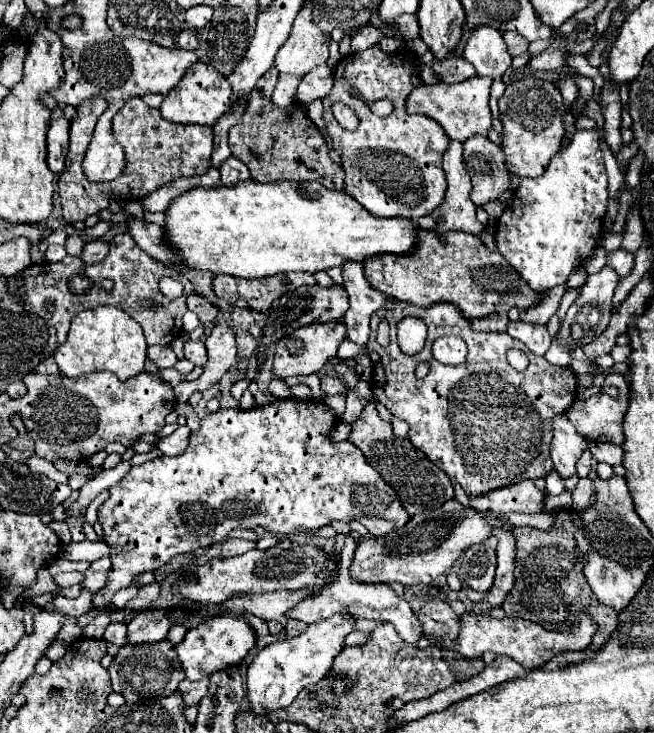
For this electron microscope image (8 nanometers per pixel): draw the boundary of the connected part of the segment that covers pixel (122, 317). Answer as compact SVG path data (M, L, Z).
M100 306L94 310L84 310L72 318L68 338L62 346L56 348L54 360L58 368L68 378L78 378L88 372L110 370L120 380L128 380L144 372L146 360L146 340L138 322L134 322L126 312L114 306Z

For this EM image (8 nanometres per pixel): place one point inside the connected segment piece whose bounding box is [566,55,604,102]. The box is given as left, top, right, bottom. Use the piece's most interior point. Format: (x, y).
(579, 62)

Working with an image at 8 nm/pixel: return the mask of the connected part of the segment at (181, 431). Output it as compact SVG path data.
M178 426L170 436L160 438L156 446L164 456L178 456L186 450L188 436L190 436L190 428L188 426Z

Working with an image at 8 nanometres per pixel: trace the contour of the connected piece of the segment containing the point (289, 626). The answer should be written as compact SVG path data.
M288 620L284 626L284 632L286 632L286 638L292 638L296 634L302 634L306 628L308 628L308 624L304 624L300 620Z

